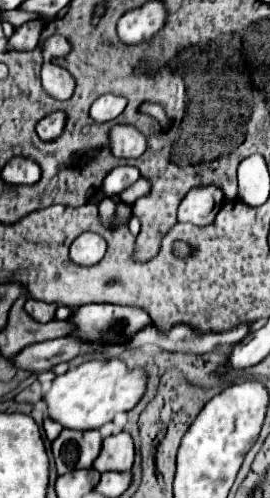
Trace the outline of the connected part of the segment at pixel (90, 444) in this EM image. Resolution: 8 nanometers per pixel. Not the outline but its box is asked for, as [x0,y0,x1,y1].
[53,429,101,475]

